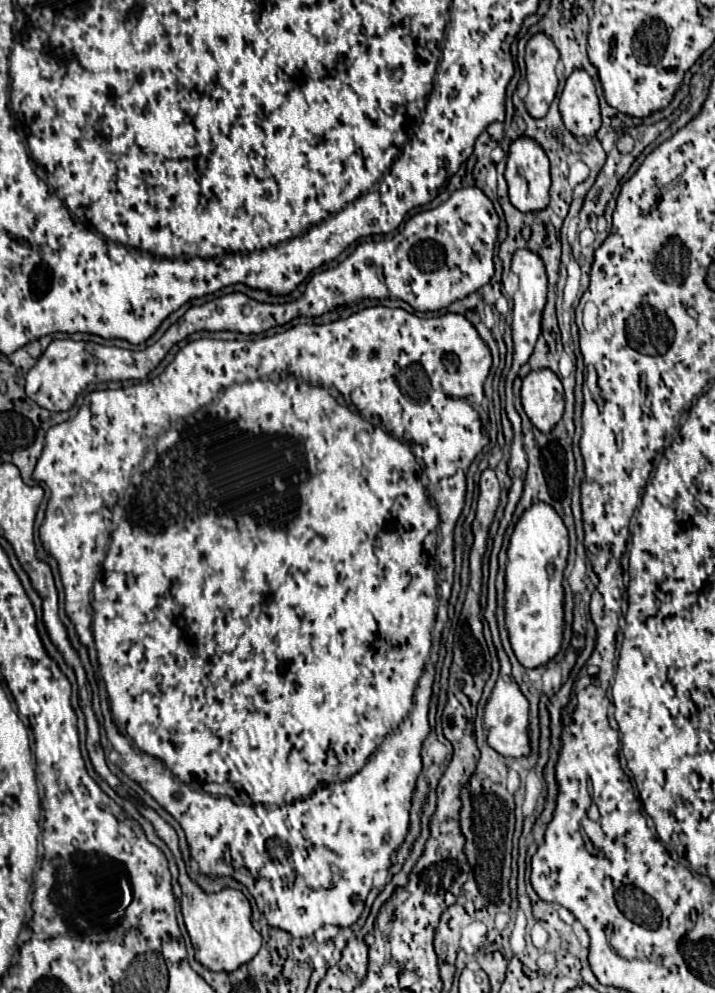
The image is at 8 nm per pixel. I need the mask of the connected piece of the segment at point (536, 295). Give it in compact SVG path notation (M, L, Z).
M518 249L511 261L511 271L518 275L520 285L514 293L514 321L512 321L512 339L514 339L514 361L512 369L518 371L534 351L536 339L540 335L540 323L542 323L542 309L546 305L546 291L548 291L548 279L544 271L544 263L536 253L528 249Z

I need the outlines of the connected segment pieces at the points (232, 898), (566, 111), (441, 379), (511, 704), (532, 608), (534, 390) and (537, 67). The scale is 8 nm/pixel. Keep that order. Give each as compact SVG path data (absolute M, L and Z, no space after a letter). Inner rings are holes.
M138 805L138 811L142 813L142 817L146 817L154 825L158 837L174 853L179 869L178 882L182 889L181 912L190 939L192 939L192 947L196 951L196 961L202 963L210 971L226 971L226 973L236 971L240 965L250 961L258 953L258 949L262 945L260 933L252 927L252 909L250 909L248 899L244 897L244 893L240 893L236 889L222 889L220 893L204 893L186 875L186 865L181 852L178 851L176 831L158 813L154 813L152 809Z
M574 71L560 95L560 115L566 129L574 135L592 137L600 129L600 105L594 81L586 71Z
M370 307L370 309L364 309L364 311L358 311L354 315L350 315L348 319L340 319L340 321L332 321L328 325L296 325L284 333L278 333L278 335L272 335L272 337L262 337L262 339L252 339L252 341L218 341L218 339L196 339L196 341L190 341L186 347L182 347L174 361L164 369L162 375L146 381L146 383L138 383L138 385L130 385L130 387L122 387L122 389L106 389L106 391L92 391L80 411L76 413L76 417L64 421L64 423L58 423L54 427L50 427L46 431L46 445L44 445L44 451L38 459L38 465L32 473L32 477L37 482L43 482L50 489L50 501L48 501L48 509L46 509L46 519L40 527L40 541L42 541L42 547L58 561L58 569L60 569L60 579L62 579L62 585L64 585L64 609L66 609L66 615L70 617L70 621L74 623L76 627L76 633L78 633L78 639L80 643L87 647L90 662L100 663L100 673L104 677L104 683L106 683L106 691L108 691L108 699L110 699L110 705L108 703L101 703L101 711L104 718L104 729L106 731L106 737L108 741L112 743L112 747L120 753L120 759L118 759L118 767L130 777L134 779L148 795L152 795L184 829L186 833L186 841L188 841L188 847L190 847L190 855L192 859L198 863L200 867L200 873L202 875L208 875L208 877L232 877L236 881L240 881L242 885L248 887L250 895L256 899L256 905L258 909L266 915L268 919L268 925L270 927L278 927L282 931L288 931L290 935L294 937L310 937L316 929L324 927L324 925L338 925L338 927L350 927L352 923L358 921L358 917L362 915L364 911L364 901L372 889L372 877L376 871L380 869L388 869L390 867L390 855L402 845L406 833L408 833L408 827L410 827L410 805L412 805L412 796L415 789L418 775L422 769L421 748L422 741L428 737L430 731L430 725L428 721L428 712L430 707L430 699L432 696L432 687L434 683L435 664L438 660L438 652L441 646L442 631L448 621L448 601L452 591L452 575L454 575L454 527L456 527L456 521L462 513L462 507L464 507L464 495L466 495L466 473L468 473L468 467L470 463L474 461L476 453L482 451L482 447L488 443L488 435L484 433L484 425L482 425L482 419L480 419L480 403L484 399L484 381L490 373L490 365L492 365L492 357L490 357L490 349L488 345L482 341L482 337L478 335L478 331L474 329L474 325L464 317L464 315L458 315L458 313L448 313L448 315L440 315L440 317L430 317L430 319L420 319L404 309L388 309L388 307ZM396 373L410 373L410 393L406 395L402 391L402 385L398 383L398 375ZM330 387L334 387L338 391L338 399L330 393ZM418 461L422 461L424 469L426 469L426 475L430 479L430 497L434 497L435 506L438 507L438 511L434 509L430 497L428 497L428 491L420 479L420 467L418 467ZM124 491L124 497L122 497L122 507L120 511L114 513L114 517L120 517L120 519L104 519L100 515L100 509L104 505L104 501L108 501L109 506L114 506L116 501L116 495ZM438 514L439 514L439 529L441 539L439 541L436 552L436 529L438 529ZM436 561L440 568L438 571L438 591L439 591L439 606L436 614ZM118 727L124 729L124 733L136 743L138 751L128 737L122 737L122 733L118 733ZM366 851L372 851L372 859L368 859Z
M498 655L500 677L492 691L492 697L484 709L484 721L488 725L488 745L498 749L504 757L526 757L530 755L530 733L528 733L528 699L522 695L518 683L510 673L508 655Z
M534 503L518 521L506 565L506 627L512 649L526 669L546 665L562 647L564 589L562 573L568 559L568 531L550 505Z
M550 369L528 373L522 381L522 407L542 433L550 433L564 413L564 389L558 375Z
M544 33L534 35L526 45L526 81L528 95L524 105L532 117L544 117L556 97L558 49Z

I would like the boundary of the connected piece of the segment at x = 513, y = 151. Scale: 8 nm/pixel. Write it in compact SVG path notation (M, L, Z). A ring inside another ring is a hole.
M520 137L510 145L508 151L508 163L506 163L506 183L508 183L508 197L510 203L522 211L522 213L536 213L542 211L548 201L548 189L550 189L550 167L548 167L548 157L544 153L544 149L528 137Z

